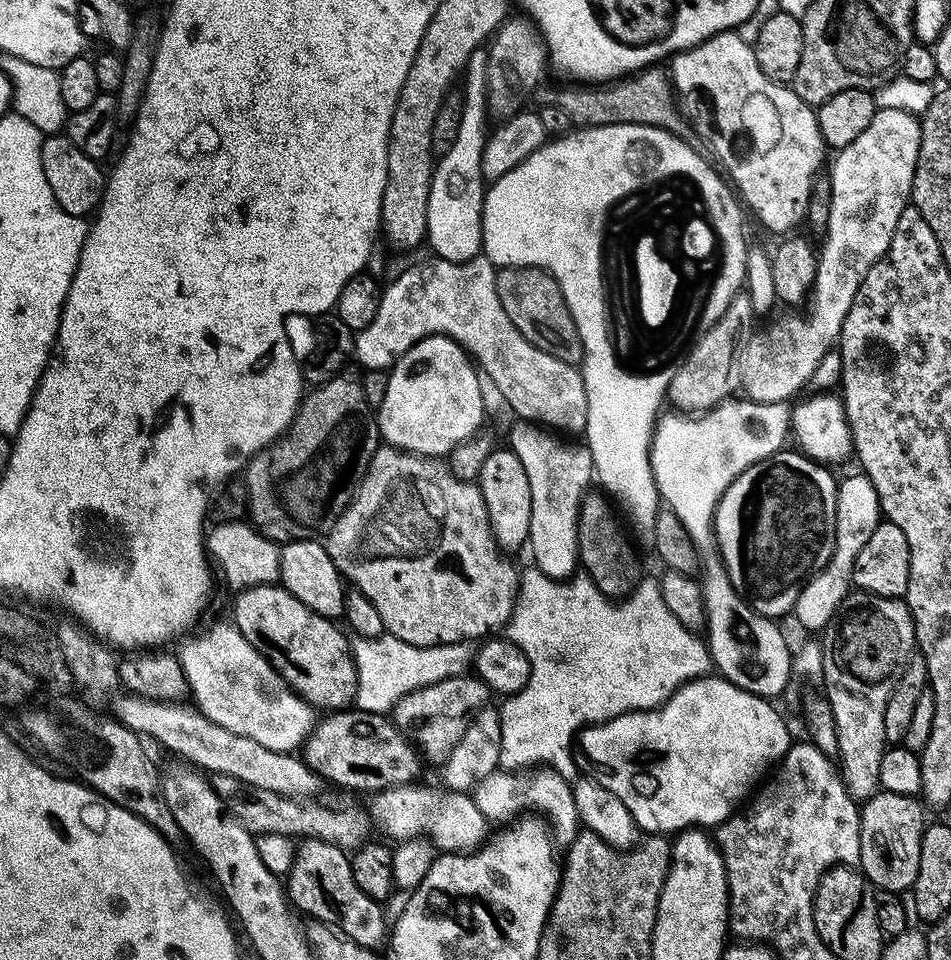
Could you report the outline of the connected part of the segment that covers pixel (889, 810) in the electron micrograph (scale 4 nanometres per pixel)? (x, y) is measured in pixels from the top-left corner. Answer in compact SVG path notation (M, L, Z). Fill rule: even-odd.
M877 790L860 808L860 863L868 883L884 892L907 893L918 878L926 808L917 797Z

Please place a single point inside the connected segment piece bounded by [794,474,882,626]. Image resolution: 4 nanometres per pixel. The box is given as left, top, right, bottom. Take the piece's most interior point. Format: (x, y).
(858, 514)

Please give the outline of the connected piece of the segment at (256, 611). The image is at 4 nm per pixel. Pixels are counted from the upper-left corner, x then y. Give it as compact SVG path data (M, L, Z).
M279 583L244 588L234 597L231 623L313 709L344 710L355 701L356 663L349 637L340 633L335 619L310 610Z

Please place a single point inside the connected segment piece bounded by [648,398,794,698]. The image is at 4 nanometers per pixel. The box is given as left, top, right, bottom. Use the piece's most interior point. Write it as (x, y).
(695, 457)

